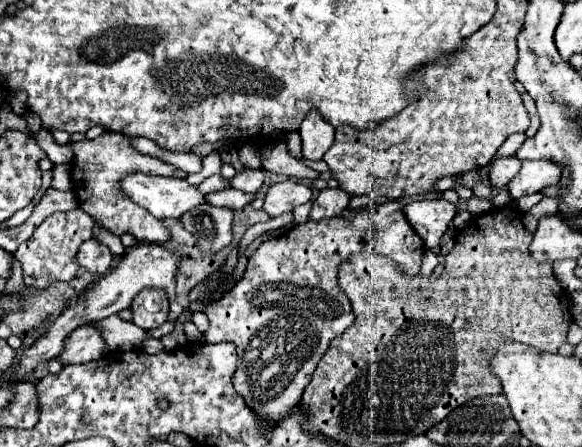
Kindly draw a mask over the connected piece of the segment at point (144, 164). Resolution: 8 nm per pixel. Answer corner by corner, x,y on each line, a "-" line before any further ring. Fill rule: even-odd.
102,133
96,139
84,139
84,141
76,141
76,143
68,143
74,151
74,161
70,167
70,175
72,175
72,191
78,199
78,205
82,211
86,211
96,223
98,227
114,233
116,237
130,233
134,235
136,243
166,243
170,241
170,231
164,227
164,223
160,219
156,219
154,215
150,215
148,211
140,209
136,203
132,203
132,199
128,199
124,195
124,191
120,191
120,179
124,179
124,175
128,173
146,173
146,175
164,175
164,177
180,177
186,179
188,173
158,159
152,155
144,155
140,151
136,151
130,143
128,137
120,135
120,133

